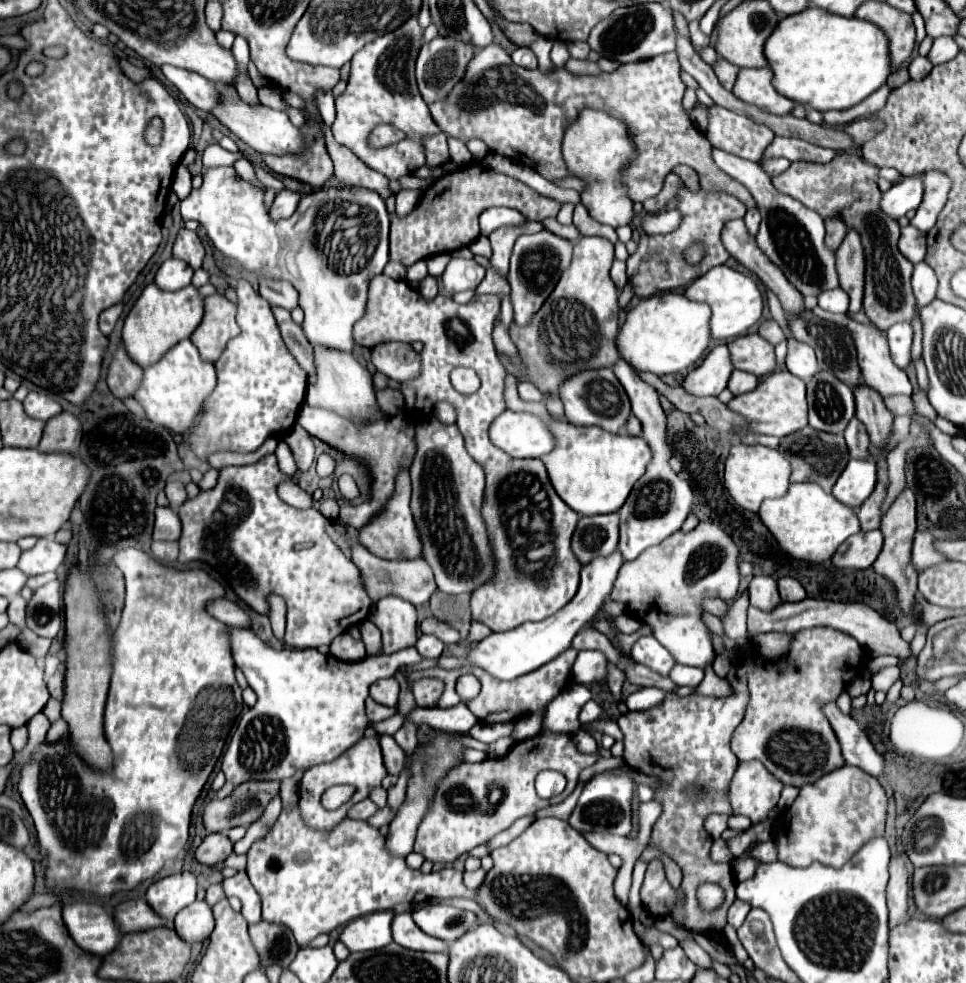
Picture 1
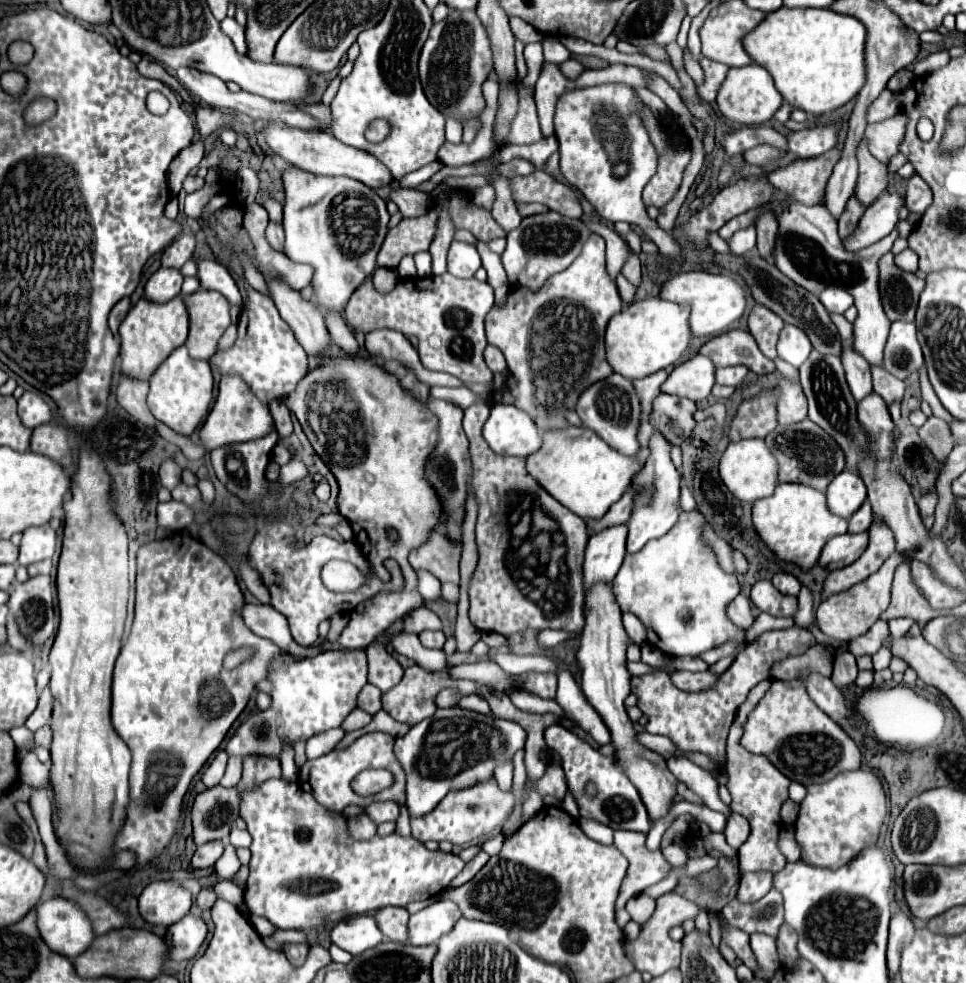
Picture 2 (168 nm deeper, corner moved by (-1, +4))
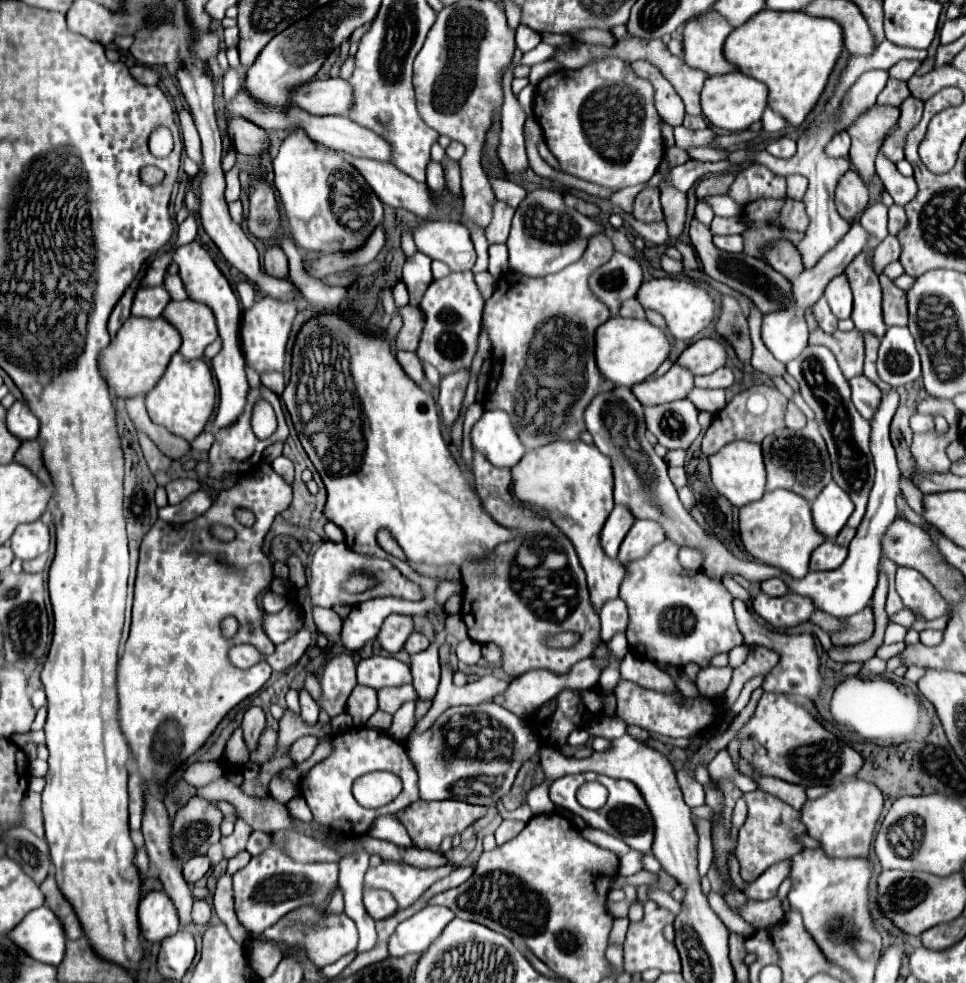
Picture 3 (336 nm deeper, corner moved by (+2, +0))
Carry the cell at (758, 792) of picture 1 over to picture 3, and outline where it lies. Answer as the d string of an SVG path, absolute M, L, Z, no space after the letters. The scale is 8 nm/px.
M762 790L748 792L744 794L744 800L748 804L748 818L744 826L738 832L738 848L736 848L736 858L740 862L740 876L746 882L752 882L758 878L768 866L792 858L804 846L798 842L798 836L806 834L806 826L800 820L800 812L782 802L780 798L766 794Z

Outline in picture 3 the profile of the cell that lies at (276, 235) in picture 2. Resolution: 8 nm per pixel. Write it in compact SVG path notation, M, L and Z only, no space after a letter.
M270 246L264 256L264 272L274 278L288 278L288 260L282 248Z

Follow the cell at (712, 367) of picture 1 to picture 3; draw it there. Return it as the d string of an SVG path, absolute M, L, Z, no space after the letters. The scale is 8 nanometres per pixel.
M674 364L664 376L648 378L636 386L632 386L632 394L642 406L656 406L686 398L686 394L694 388L694 376Z

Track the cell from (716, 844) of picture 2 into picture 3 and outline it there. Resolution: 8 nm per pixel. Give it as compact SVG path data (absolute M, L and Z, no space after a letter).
M782 860L782 862L776 862L774 866L770 866L758 880L748 884L748 890L746 890L748 898L750 900L774 898L782 880L790 874L790 866L792 866L790 860Z

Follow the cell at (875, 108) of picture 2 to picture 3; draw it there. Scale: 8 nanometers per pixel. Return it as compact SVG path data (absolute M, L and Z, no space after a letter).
M888 78L886 88L880 92L878 96L878 104L890 104L890 106L900 106L906 98L910 96L908 84L904 80L896 80L896 78Z

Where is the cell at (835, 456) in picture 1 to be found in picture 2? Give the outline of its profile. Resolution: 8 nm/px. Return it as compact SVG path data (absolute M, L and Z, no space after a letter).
M809 418L791 426L777 426L765 442L779 462L779 482L801 482L825 492L829 482L845 468L845 452L841 446Z

